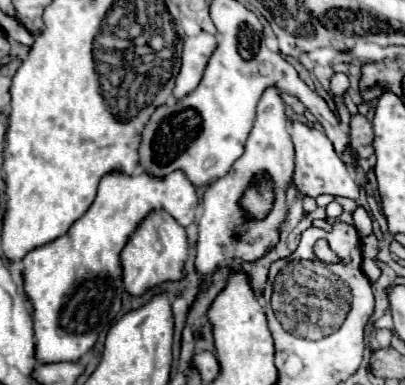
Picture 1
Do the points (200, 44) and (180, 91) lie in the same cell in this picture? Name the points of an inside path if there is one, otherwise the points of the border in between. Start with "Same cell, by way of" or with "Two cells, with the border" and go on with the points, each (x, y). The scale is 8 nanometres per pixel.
Same cell, by way of (187, 68)

